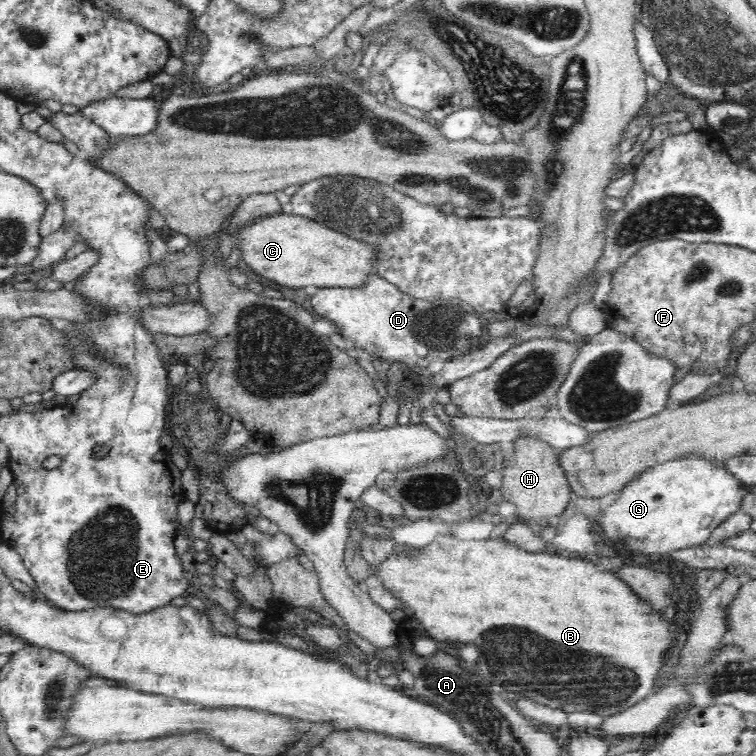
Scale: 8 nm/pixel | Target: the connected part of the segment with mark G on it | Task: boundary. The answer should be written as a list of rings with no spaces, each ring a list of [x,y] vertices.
[[[690,453],[678,460],[666,461],[645,469],[640,476],[636,476],[636,479],[630,480],[630,484],[622,488],[618,499],[603,507],[596,520],[614,545],[622,544],[628,552],[660,556],[660,560],[666,560],[670,551],[710,541],[712,531],[726,518],[740,511],[749,486],[730,472],[730,469],[726,469],[723,461]]]

